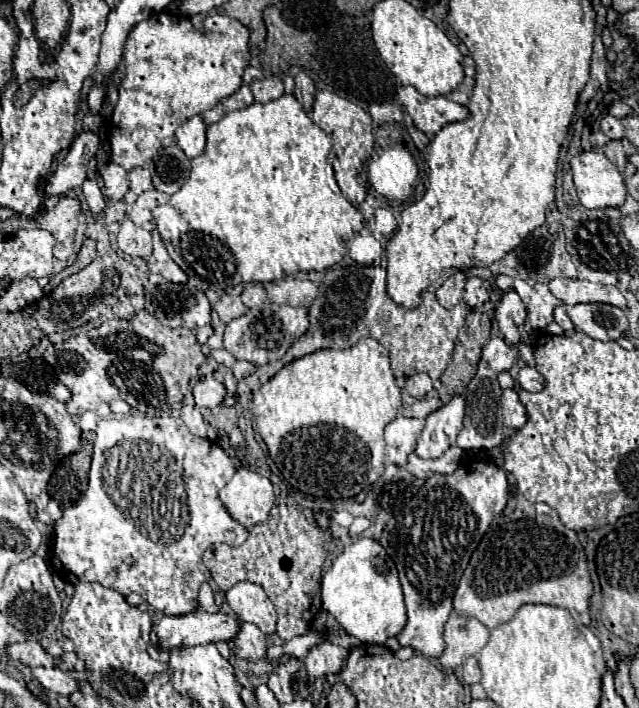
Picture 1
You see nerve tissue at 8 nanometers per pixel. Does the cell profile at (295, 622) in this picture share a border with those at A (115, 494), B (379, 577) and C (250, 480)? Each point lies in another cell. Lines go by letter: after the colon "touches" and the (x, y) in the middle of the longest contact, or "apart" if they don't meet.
A: touches (220, 543)
B: touches (320, 590)
C: touches (266, 520)

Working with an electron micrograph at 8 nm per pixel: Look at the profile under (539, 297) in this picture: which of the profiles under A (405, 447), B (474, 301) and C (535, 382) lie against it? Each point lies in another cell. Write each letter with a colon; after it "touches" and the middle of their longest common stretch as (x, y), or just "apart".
A: apart
B: apart
C: apart

